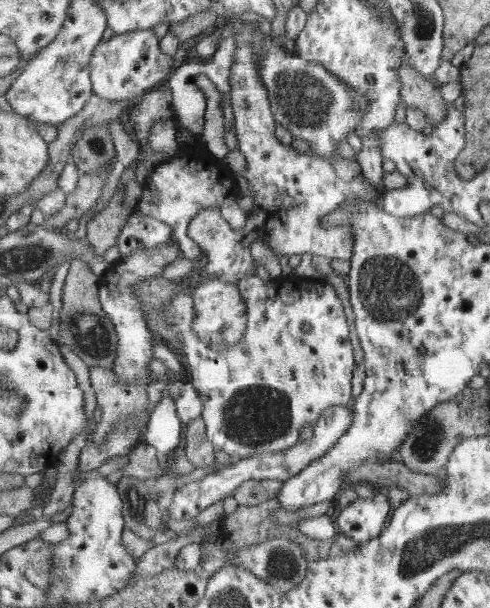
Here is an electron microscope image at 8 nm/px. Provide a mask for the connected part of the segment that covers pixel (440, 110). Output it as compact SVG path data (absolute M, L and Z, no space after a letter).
M407 50L406 56L404 56L401 65L398 67L397 73L399 74L399 78L401 78L401 83L403 86L401 93L407 108L412 107L413 109L420 109L421 111L424 111L429 117L429 120L432 121L434 128L439 125L439 122L444 122L447 114L449 113L450 104L446 102L444 98L442 98L442 90L440 90L440 85L434 79L426 78L418 69L413 68L411 62L409 61Z

